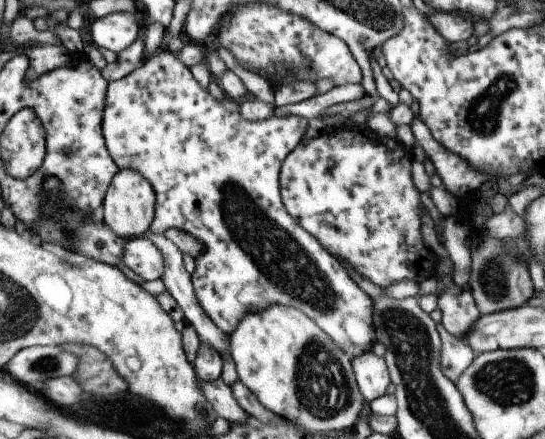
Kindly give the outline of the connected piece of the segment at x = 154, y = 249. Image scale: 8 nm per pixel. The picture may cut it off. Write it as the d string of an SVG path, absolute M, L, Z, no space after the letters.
M147 235L128 240L124 264L148 282L162 278L166 271L162 251Z

